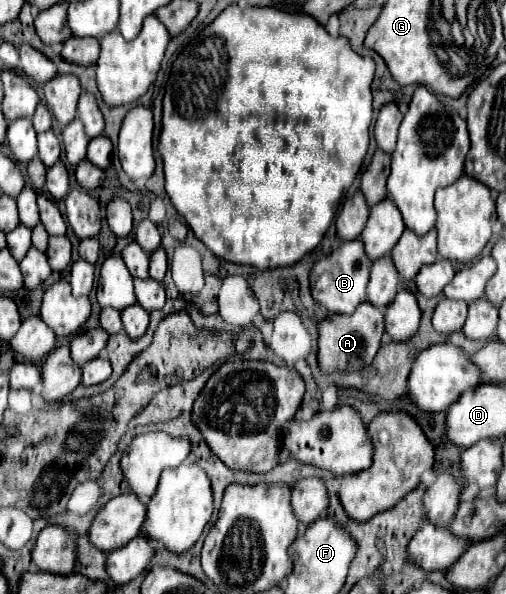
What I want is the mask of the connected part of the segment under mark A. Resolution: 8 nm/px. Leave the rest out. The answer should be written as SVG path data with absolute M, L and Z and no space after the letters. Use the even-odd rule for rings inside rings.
M364 301L356 307L352 315L328 315L318 323L318 367L324 375L328 373L352 373L368 367L380 349L380 339L384 333L384 313L382 309Z

